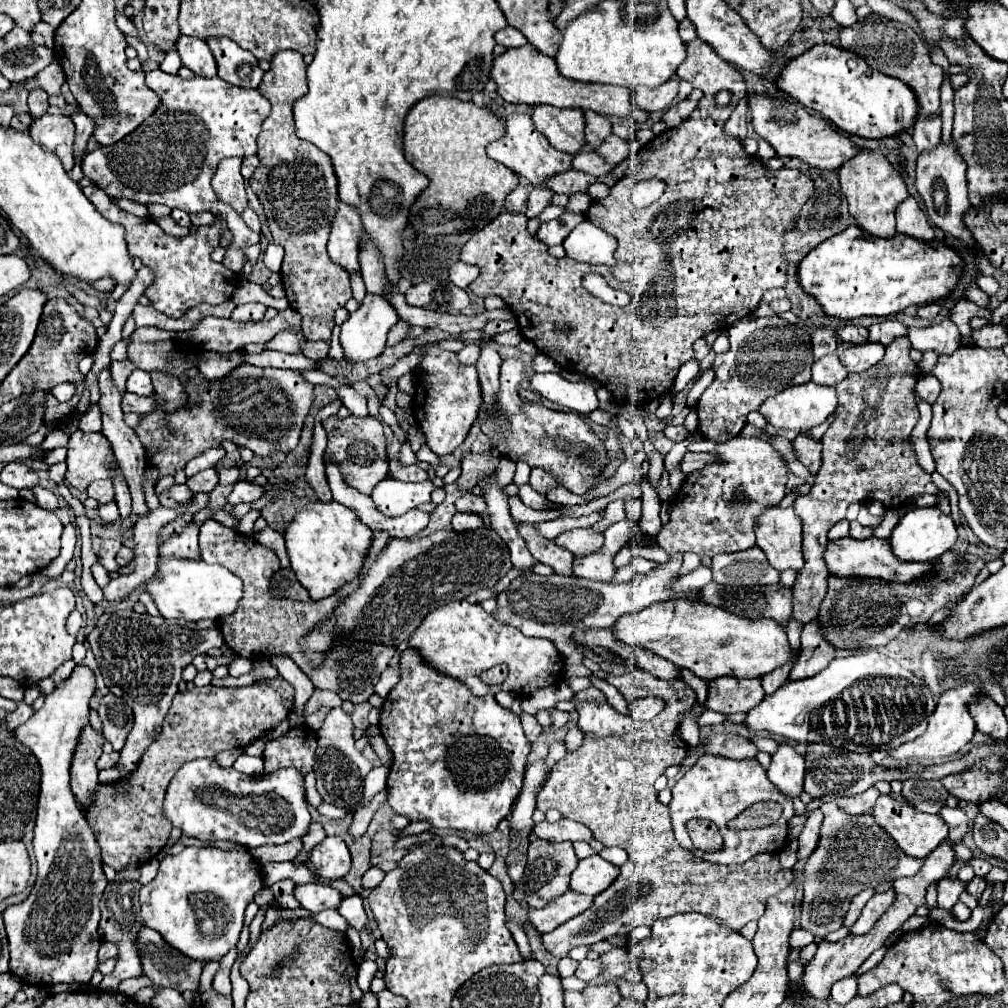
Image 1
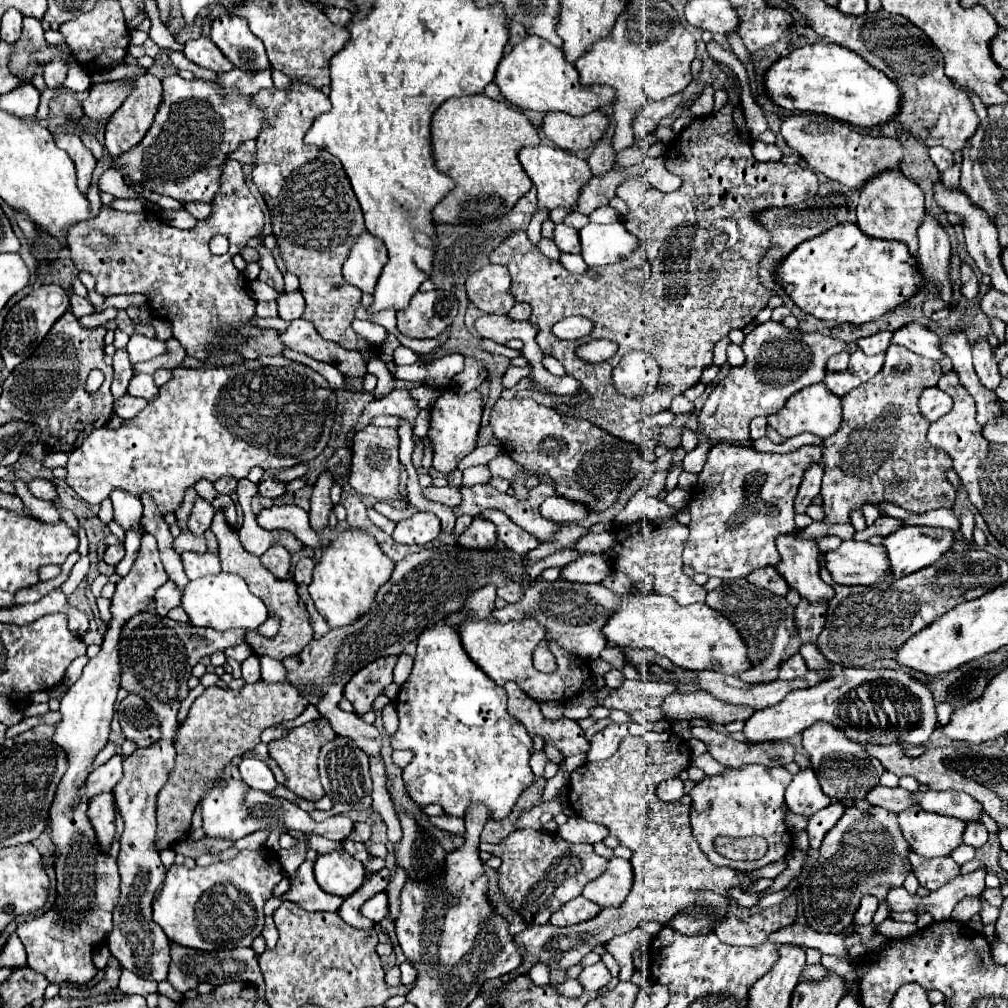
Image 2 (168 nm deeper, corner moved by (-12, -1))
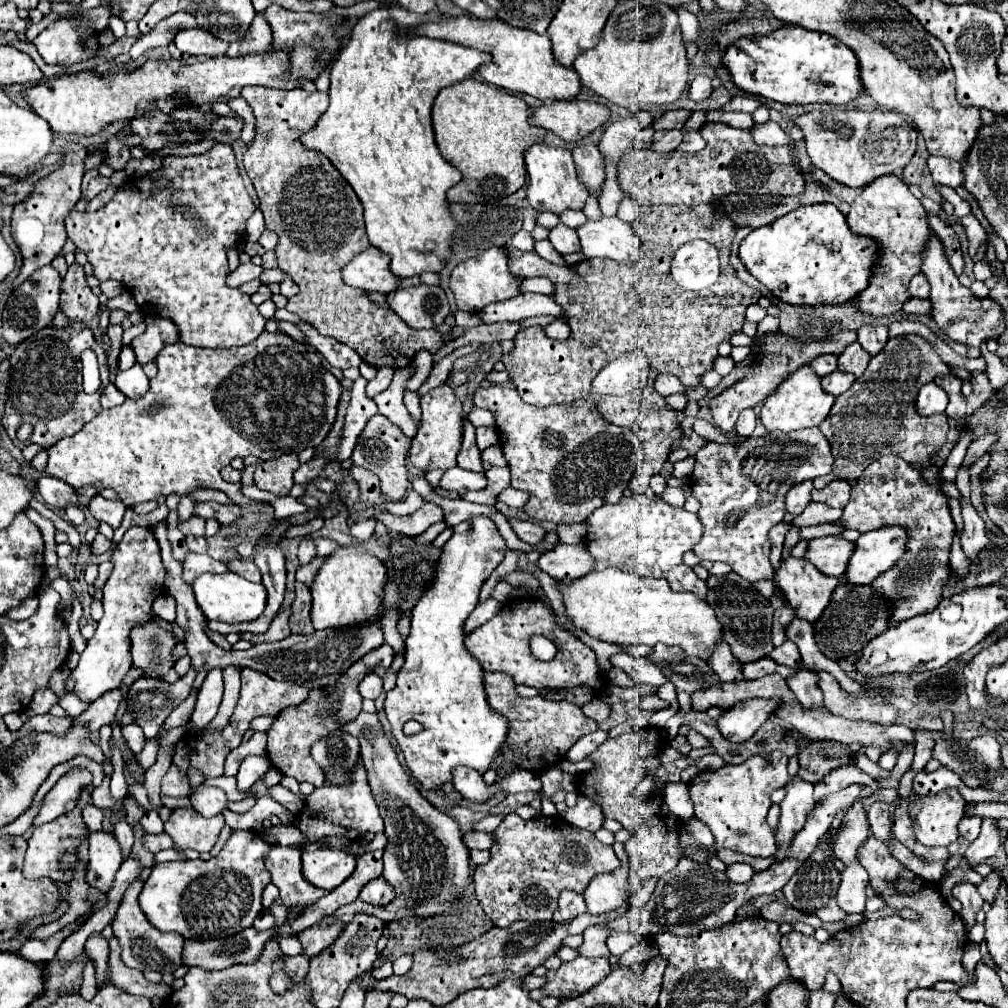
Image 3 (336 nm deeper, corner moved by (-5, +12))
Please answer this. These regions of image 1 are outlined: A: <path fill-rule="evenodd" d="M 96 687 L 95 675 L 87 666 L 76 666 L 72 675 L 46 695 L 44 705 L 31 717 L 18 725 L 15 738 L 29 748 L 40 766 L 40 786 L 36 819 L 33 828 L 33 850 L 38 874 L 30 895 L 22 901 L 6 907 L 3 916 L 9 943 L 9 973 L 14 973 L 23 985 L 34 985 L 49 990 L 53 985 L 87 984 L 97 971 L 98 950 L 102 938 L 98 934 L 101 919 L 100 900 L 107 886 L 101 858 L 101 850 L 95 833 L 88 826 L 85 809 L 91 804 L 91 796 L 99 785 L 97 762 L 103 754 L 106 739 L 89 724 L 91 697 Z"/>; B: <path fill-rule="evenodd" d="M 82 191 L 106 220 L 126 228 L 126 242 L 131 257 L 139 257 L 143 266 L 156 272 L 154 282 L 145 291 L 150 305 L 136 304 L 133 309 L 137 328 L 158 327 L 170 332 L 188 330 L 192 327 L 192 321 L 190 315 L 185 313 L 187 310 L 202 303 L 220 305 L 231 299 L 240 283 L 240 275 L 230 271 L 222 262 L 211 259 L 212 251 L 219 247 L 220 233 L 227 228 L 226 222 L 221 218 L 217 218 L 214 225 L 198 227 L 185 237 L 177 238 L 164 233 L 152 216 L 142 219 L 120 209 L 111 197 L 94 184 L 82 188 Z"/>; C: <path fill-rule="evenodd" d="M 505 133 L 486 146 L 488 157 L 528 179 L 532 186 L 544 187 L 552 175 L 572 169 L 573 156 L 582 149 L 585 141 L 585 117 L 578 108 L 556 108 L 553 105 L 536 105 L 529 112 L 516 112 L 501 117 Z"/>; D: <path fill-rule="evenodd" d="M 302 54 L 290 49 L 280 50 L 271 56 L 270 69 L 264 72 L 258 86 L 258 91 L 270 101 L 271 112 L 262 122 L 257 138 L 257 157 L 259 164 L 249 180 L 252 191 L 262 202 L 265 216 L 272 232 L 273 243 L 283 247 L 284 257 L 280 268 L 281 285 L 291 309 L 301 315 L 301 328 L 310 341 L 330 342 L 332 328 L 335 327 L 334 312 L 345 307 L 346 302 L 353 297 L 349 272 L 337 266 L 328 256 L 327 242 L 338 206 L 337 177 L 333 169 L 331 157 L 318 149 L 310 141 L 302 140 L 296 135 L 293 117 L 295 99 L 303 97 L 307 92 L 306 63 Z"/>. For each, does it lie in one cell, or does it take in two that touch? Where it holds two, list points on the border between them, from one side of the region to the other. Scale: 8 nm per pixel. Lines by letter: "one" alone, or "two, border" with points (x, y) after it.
A: two, border (88, 723), (81, 729), (77, 737), (69, 766), (70, 790), (75, 800), (84, 810)
B: two, border (150, 304), (171, 318), (178, 318), (184, 311)
C: two, border (531, 111), (531, 121), (535, 128), (557, 150), (562, 150), (572, 156)
D: one

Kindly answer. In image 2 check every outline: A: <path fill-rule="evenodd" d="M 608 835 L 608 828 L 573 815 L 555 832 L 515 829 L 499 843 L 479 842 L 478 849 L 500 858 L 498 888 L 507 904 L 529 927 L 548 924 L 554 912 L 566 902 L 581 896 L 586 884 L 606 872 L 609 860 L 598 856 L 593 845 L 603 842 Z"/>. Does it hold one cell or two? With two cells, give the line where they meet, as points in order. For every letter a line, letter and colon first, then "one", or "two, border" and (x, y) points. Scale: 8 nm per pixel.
A: two, border (557, 830), (557, 833), (568, 841), (590, 843), (592, 845)

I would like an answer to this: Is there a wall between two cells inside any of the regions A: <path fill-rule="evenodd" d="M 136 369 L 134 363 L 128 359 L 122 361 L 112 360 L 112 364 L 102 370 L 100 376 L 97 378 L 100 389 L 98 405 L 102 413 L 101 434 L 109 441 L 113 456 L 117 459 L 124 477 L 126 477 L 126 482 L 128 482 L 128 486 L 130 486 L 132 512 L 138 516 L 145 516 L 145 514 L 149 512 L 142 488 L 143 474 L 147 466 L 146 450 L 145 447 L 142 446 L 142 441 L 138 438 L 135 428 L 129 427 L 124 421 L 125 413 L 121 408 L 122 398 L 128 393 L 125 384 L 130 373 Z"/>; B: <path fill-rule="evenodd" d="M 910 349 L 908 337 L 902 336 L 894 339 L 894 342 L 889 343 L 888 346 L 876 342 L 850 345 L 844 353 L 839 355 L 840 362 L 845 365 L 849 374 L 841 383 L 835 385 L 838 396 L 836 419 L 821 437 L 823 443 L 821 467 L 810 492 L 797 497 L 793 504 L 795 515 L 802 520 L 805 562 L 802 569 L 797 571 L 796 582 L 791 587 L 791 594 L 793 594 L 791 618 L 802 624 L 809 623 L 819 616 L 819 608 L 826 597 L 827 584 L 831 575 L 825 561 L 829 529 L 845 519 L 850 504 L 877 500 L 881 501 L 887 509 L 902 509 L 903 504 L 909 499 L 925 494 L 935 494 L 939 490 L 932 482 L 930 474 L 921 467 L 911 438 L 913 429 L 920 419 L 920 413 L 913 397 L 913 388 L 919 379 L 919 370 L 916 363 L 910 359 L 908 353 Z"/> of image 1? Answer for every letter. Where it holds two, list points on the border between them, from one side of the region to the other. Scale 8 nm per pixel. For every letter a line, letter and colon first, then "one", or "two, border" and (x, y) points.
A: two, border (109, 367), (110, 382), (122, 396)
B: two, border (886, 346), (879, 362), (860, 372), (849, 373)

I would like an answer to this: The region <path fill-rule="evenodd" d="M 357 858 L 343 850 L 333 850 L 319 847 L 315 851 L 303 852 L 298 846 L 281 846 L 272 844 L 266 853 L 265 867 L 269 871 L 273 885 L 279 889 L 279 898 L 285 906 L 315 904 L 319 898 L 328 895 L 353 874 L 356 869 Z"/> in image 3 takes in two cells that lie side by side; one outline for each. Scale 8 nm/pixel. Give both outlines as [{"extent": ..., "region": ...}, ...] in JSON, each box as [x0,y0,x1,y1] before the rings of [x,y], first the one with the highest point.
[{"extent":[265,844,328,906],"region":[[[272,844],[266,853],[265,867],[273,885],[279,889],[279,898],[285,906],[315,904],[328,895],[328,889],[309,883],[302,871],[302,851],[298,846]]]},{"extent":[302,847,357,892],"region":[[[319,847],[302,853],[302,871],[309,883],[329,892],[353,874],[357,858],[343,850]]]}]

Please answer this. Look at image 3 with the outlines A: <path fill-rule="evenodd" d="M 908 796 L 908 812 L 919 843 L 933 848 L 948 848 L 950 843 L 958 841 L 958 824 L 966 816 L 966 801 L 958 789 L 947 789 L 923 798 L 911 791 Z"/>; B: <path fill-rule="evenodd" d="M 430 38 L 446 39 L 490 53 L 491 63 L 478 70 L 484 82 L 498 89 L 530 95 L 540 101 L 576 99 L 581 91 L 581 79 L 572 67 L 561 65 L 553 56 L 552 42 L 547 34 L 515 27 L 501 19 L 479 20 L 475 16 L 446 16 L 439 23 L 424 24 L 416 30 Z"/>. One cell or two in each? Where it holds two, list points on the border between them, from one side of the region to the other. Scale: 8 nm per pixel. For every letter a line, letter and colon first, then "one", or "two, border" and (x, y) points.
A: one
B: one

